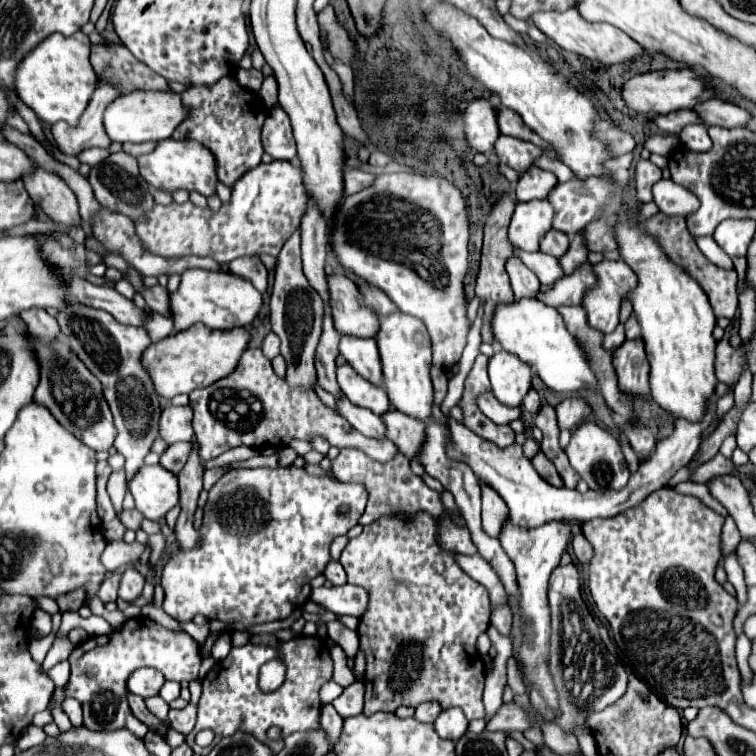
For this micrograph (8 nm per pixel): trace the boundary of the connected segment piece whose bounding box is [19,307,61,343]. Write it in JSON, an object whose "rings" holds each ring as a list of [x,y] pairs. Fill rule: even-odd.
{"rings":[[[35,307],[35,309],[23,311],[19,317],[27,323],[29,333],[39,335],[39,339],[43,339],[43,343],[47,343],[47,339],[57,339],[61,333],[55,317],[51,317],[45,309]]]}

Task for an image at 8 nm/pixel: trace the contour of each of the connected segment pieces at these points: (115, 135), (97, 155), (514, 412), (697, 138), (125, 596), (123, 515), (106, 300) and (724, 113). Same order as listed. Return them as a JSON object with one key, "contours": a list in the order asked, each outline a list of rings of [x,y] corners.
{"contours":[[[[131,91],[131,95],[117,97],[105,109],[105,131],[113,141],[119,143],[143,143],[143,141],[163,141],[173,135],[175,127],[183,123],[187,115],[187,107],[183,107],[179,93],[165,91]]],[[[87,149],[87,151],[81,151],[81,153],[77,155],[77,159],[79,159],[81,163],[87,163],[89,167],[95,167],[95,165],[101,163],[103,159],[107,159],[107,155],[111,155],[109,149]]],[[[491,393],[479,397],[479,409],[497,425],[509,425],[511,421],[521,417],[521,407],[507,407],[499,403]]],[[[693,123],[691,127],[685,127],[679,133],[681,143],[691,151],[709,151],[711,149],[711,137],[707,135],[707,127]]],[[[127,567],[125,573],[123,573],[123,579],[121,579],[121,587],[119,587],[119,597],[127,603],[135,601],[141,591],[143,591],[143,585],[145,585],[145,577],[141,573],[135,571],[135,567]]],[[[133,509],[133,511],[121,511],[117,517],[123,521],[123,525],[125,525],[127,529],[133,529],[133,531],[141,529],[143,515],[139,515],[139,511],[137,511],[137,509]]],[[[75,279],[75,283],[71,283],[71,295],[75,295],[75,299],[79,299],[83,305],[111,313],[123,325],[139,327],[145,321],[145,311],[137,309],[133,301],[119,295],[113,287],[93,285],[87,279]]],[[[707,99],[703,107],[695,107],[695,113],[699,115],[699,119],[703,119],[703,123],[707,121],[709,125],[719,127],[745,127],[751,119],[745,109],[721,99]]]]}

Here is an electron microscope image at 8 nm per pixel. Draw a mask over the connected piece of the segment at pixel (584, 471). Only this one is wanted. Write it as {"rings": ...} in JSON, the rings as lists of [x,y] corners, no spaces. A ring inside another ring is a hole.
{"rings":[[[583,421],[573,433],[571,441],[565,447],[565,453],[569,457],[571,467],[587,481],[589,489],[593,491],[605,491],[605,489],[623,489],[631,477],[631,471],[627,467],[627,461],[623,457],[623,451],[619,447],[619,441],[601,425],[593,421]]]}

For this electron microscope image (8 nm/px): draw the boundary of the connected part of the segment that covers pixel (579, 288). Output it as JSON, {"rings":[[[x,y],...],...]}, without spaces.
{"rings":[[[581,263],[571,275],[555,281],[547,291],[537,291],[535,297],[551,307],[581,305],[587,287],[595,285],[595,273],[591,271],[591,267],[591,263]]]}

